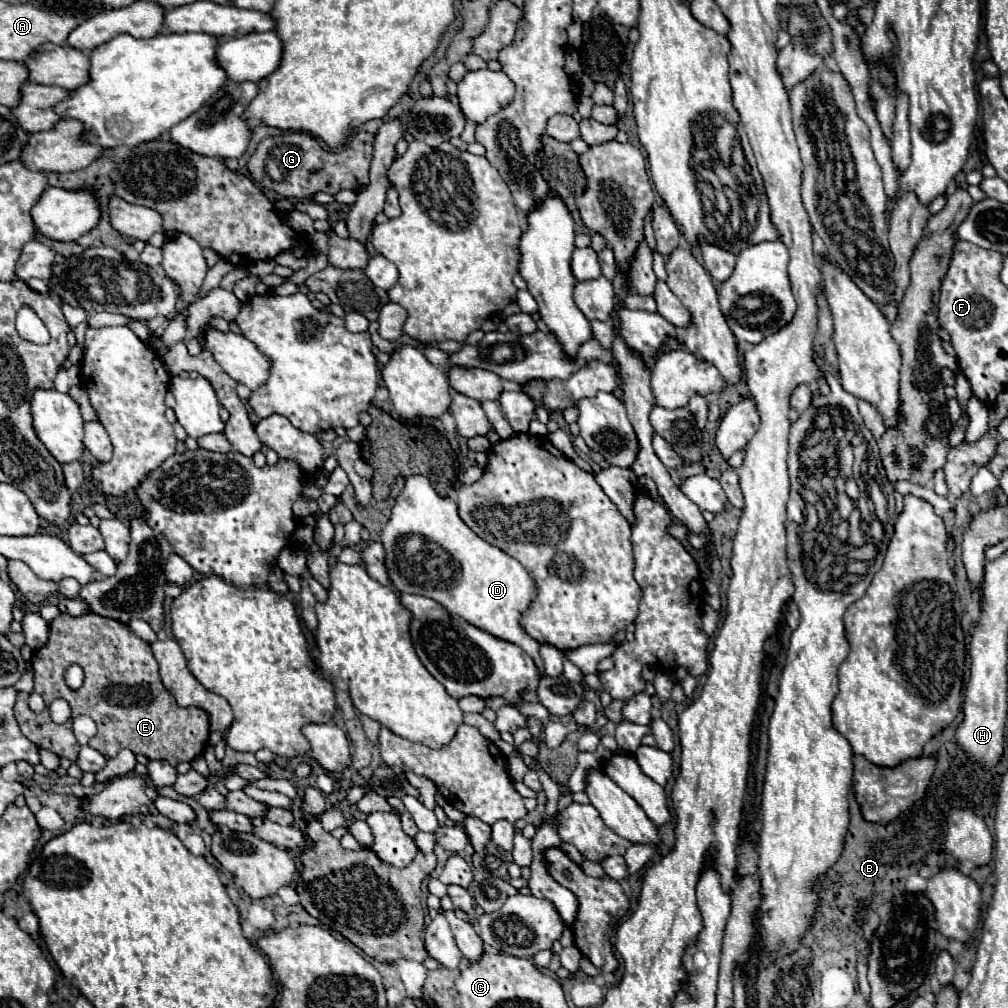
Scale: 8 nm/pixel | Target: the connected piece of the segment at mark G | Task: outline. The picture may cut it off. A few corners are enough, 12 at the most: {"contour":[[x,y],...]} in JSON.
{"contour":[[304,132],[264,138],[246,168],[284,198],[368,184],[374,136],[328,152]]}

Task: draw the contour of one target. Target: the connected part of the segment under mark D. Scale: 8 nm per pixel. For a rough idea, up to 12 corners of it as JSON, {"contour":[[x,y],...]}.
{"contour":[[406,478],[380,532],[392,588],[518,644],[534,580]]}

